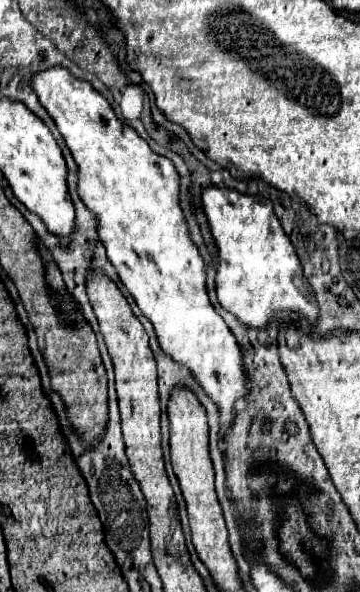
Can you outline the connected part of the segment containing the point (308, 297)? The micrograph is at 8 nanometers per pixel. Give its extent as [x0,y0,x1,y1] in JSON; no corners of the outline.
[200,185,318,329]

